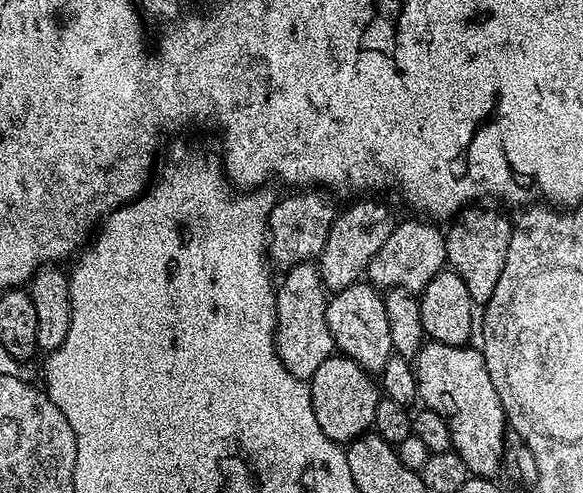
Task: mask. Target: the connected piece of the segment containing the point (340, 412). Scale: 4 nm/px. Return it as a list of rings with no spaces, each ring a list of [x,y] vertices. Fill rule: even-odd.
[[[334,355],[323,359],[319,371],[308,382],[311,391],[311,407],[323,435],[338,443],[348,443],[373,429],[375,407],[379,407],[383,396],[374,374],[368,373],[355,359],[344,355]]]

